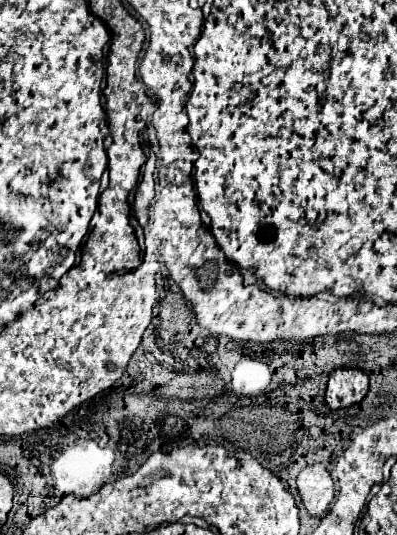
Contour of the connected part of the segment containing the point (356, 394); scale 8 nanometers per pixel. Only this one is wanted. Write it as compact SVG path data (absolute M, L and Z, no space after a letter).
M336 368L328 378L326 404L332 410L348 408L368 394L368 376L358 368Z

